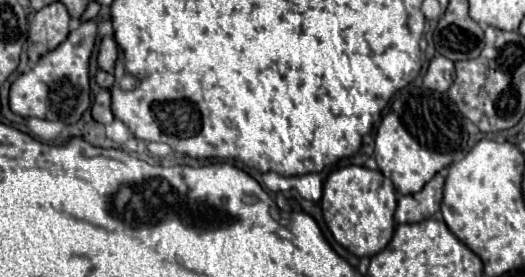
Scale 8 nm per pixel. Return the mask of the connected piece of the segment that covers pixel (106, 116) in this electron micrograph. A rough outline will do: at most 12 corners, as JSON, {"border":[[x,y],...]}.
{"border":[[100,90],[92,104],[92,118],[100,124],[114,120],[110,92]]}

